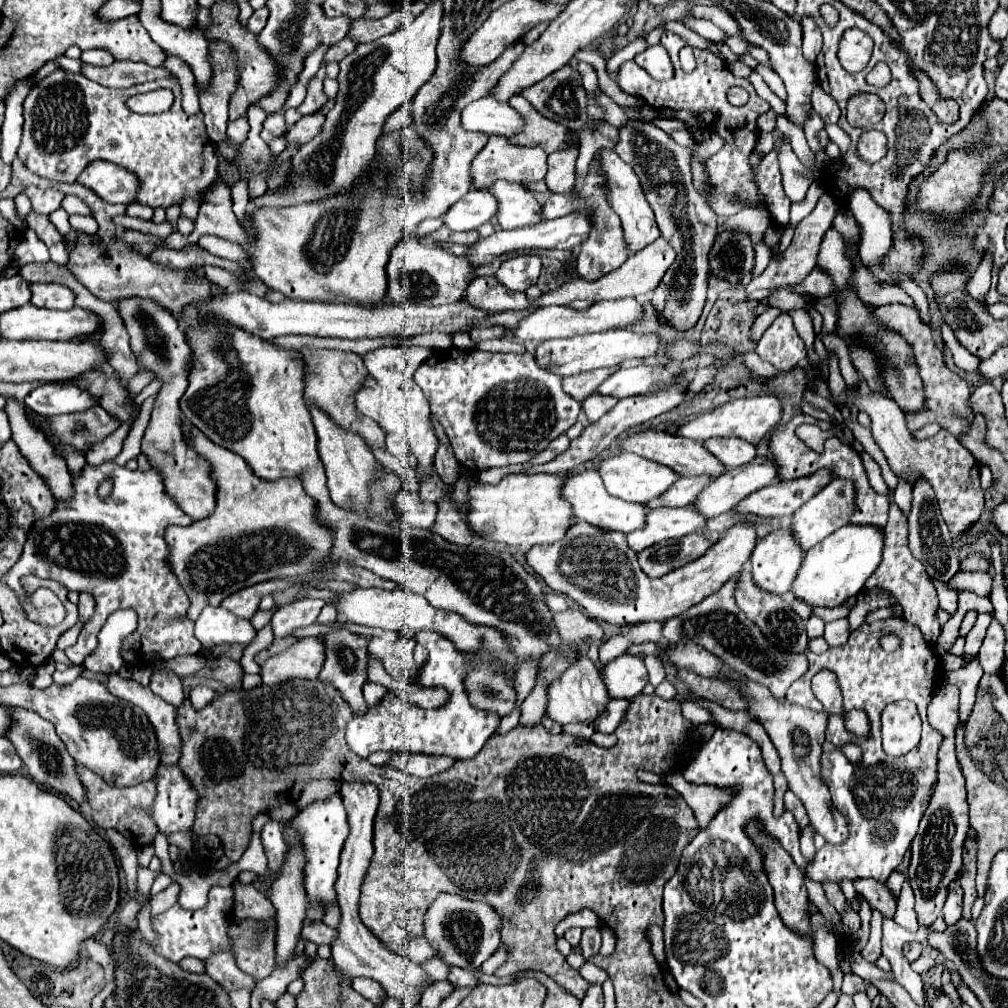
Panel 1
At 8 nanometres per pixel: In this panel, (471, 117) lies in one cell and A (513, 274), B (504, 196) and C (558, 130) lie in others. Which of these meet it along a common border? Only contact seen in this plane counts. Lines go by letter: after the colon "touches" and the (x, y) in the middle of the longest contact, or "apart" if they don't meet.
A: apart
B: apart
C: touches (519, 116)

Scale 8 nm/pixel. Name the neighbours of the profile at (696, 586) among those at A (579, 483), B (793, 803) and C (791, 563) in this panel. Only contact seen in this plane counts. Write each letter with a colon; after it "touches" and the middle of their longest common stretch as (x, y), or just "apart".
A: touches (601, 528)
B: apart
C: touches (752, 553)

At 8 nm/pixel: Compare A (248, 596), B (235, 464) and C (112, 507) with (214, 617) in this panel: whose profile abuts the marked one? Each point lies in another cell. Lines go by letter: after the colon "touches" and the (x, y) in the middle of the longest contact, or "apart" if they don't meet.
A: touches (234, 613)
B: touches (204, 606)
C: touches (195, 635)

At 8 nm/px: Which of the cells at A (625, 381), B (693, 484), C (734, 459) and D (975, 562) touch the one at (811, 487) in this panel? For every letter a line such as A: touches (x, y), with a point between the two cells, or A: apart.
A: apart
B: apart
C: apart
D: apart

